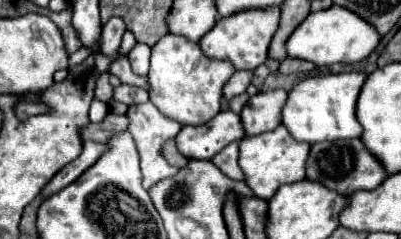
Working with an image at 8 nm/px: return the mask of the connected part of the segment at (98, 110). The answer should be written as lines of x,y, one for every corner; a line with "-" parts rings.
93,99
89,119
91,119
91,121
101,121
101,117
105,117
105,113
107,113
107,111
109,111
107,103
103,103
103,101
99,101
99,99

